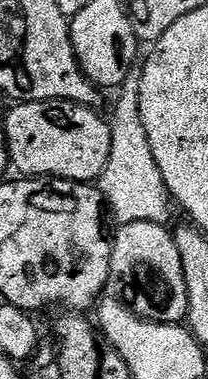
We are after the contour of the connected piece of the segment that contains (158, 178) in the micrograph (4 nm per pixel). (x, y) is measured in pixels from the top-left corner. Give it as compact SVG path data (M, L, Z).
M134 68L120 87L117 107L111 117L111 156L107 156L107 168L103 168L99 179L99 189L105 198L108 213L117 224L139 224L150 222L165 226L169 218L171 199L169 189L151 156L151 144L147 140L147 128L143 128L143 116L139 116L139 84L141 71Z

